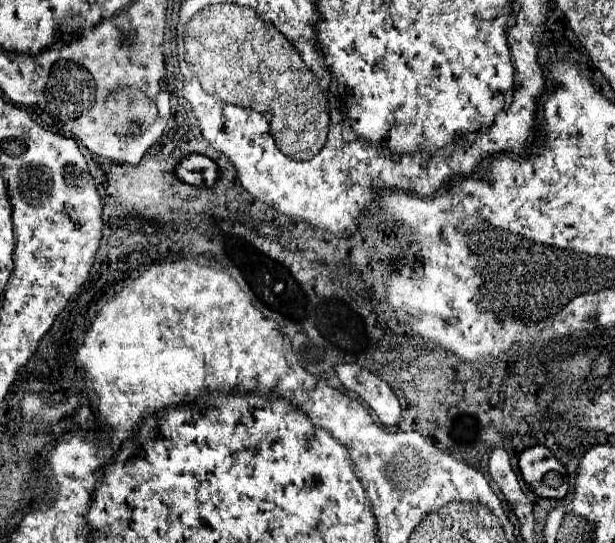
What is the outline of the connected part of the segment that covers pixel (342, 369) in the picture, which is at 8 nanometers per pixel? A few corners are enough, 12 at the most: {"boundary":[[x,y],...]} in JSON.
{"boundary":[[357,363],[337,365],[357,393],[387,427],[401,419],[399,399],[383,379]]}

